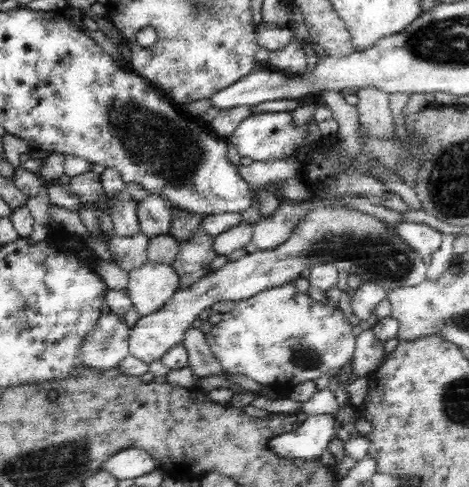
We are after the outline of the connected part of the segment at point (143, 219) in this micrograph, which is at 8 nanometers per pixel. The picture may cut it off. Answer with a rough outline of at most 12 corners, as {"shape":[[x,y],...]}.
{"shape":[[151,194],[138,203],[140,230],[172,235],[175,205]]}

